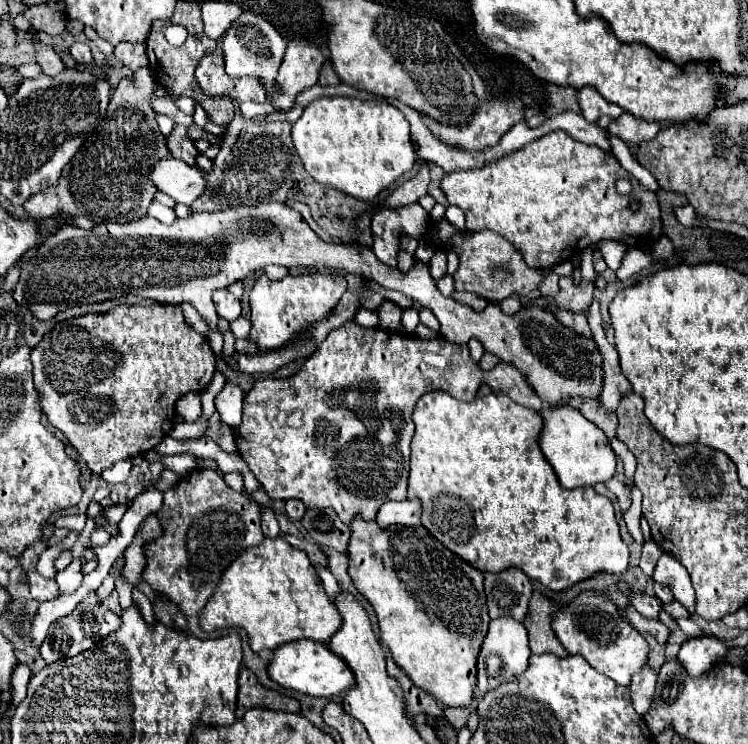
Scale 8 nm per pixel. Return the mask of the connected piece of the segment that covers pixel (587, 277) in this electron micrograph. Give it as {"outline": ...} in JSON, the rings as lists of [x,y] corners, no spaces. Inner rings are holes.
{"outline":[[[585,250],[583,252],[583,262],[581,262],[581,274],[583,274],[583,280],[585,282],[593,282],[595,280],[595,270],[593,270],[593,262],[591,262],[591,250]]]}

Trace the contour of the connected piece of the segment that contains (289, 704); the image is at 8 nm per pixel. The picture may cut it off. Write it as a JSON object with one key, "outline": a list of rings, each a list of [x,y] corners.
{"outline":[[[241,668],[239,672],[239,698],[237,698],[239,704],[245,706],[245,710],[251,710],[251,708],[269,708],[269,710],[283,710],[283,712],[299,712],[299,702],[295,698],[289,698],[289,696],[283,696],[279,692],[273,692],[273,690],[267,690],[263,688],[255,674],[249,670],[249,668]]]}

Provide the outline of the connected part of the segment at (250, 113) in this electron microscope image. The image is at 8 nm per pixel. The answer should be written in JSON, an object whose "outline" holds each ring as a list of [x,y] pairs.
{"outline":[[[250,101],[243,102],[240,103],[240,109],[242,115],[246,118],[278,112],[278,110],[273,108],[273,105],[270,102],[265,102],[263,104],[258,104]]]}

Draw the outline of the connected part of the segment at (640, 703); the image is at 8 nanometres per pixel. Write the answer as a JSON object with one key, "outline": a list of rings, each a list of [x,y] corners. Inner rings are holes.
{"outline":[[[649,662],[631,680],[631,686],[629,686],[631,688],[631,702],[633,702],[633,708],[639,716],[645,716],[647,710],[649,710],[651,696],[653,696],[653,690],[655,690],[655,682],[657,682],[657,674],[651,668]]]}

